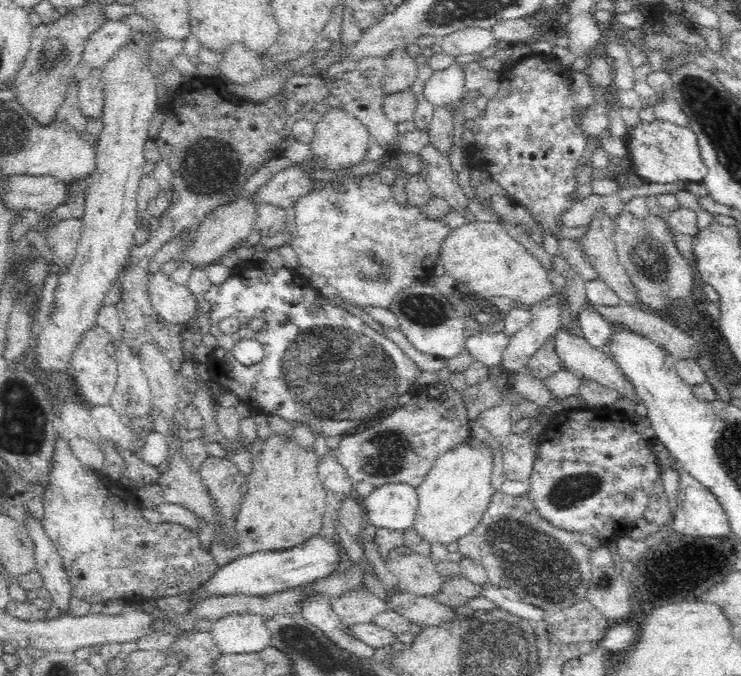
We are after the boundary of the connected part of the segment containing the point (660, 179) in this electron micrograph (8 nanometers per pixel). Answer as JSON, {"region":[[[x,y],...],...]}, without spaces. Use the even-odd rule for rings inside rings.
{"region":[[[654,119],[653,122],[640,121],[626,134],[627,149],[636,176],[656,184],[670,184],[683,180],[702,182],[708,169],[700,156],[695,132],[688,126],[678,126],[670,122]]]}

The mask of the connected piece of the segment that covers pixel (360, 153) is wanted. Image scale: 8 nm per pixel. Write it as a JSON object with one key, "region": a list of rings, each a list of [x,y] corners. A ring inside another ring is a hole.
{"region":[[[323,108],[321,119],[315,124],[310,163],[324,169],[351,168],[365,161],[370,142],[373,141],[366,125],[342,108]]]}

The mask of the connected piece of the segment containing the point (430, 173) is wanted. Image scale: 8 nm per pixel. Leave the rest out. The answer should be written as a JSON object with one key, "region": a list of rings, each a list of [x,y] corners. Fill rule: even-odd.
{"region":[[[433,144],[426,145],[419,154],[424,163],[421,173],[434,196],[446,199],[451,208],[467,209],[471,200],[458,185],[456,174],[450,165],[450,159],[434,148]]]}

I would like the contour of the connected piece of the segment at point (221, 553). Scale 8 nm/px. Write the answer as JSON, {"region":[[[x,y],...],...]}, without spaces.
{"region":[[[270,433],[266,440],[258,439],[253,444],[251,455],[253,467],[248,478],[248,490],[242,497],[243,501],[236,516],[235,530],[238,543],[232,549],[227,550],[224,546],[212,546],[212,555],[219,568],[224,568],[240,556],[260,551],[282,552],[296,548],[295,546],[300,546],[309,538],[316,537],[322,528],[327,489],[319,478],[319,457],[316,456],[313,446],[302,448],[293,437],[281,438],[278,434]]]}

